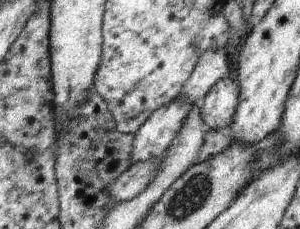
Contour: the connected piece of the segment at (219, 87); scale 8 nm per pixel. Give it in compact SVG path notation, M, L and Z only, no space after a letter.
M229 77L212 86L208 95L201 101L201 114L210 129L224 129L232 125L239 109L240 94L238 81Z

